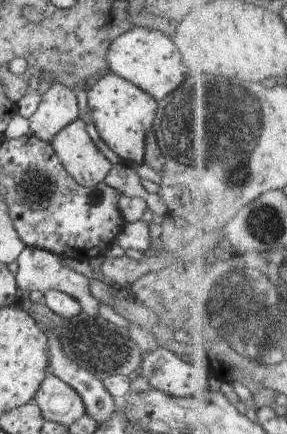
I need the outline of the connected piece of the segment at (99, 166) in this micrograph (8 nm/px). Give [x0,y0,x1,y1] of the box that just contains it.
[51,118,112,188]

